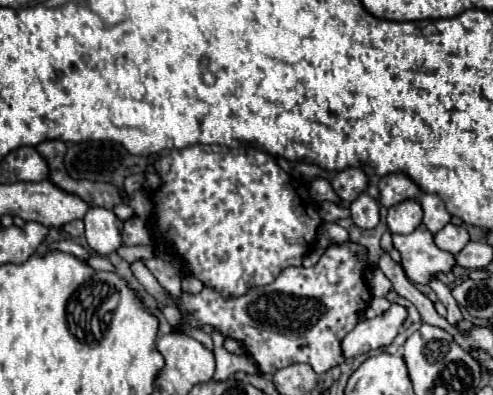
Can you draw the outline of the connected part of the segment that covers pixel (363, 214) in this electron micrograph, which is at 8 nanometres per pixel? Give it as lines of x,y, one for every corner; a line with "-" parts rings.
362,192
352,204
350,204
350,218
360,228
376,228
378,224
378,202

